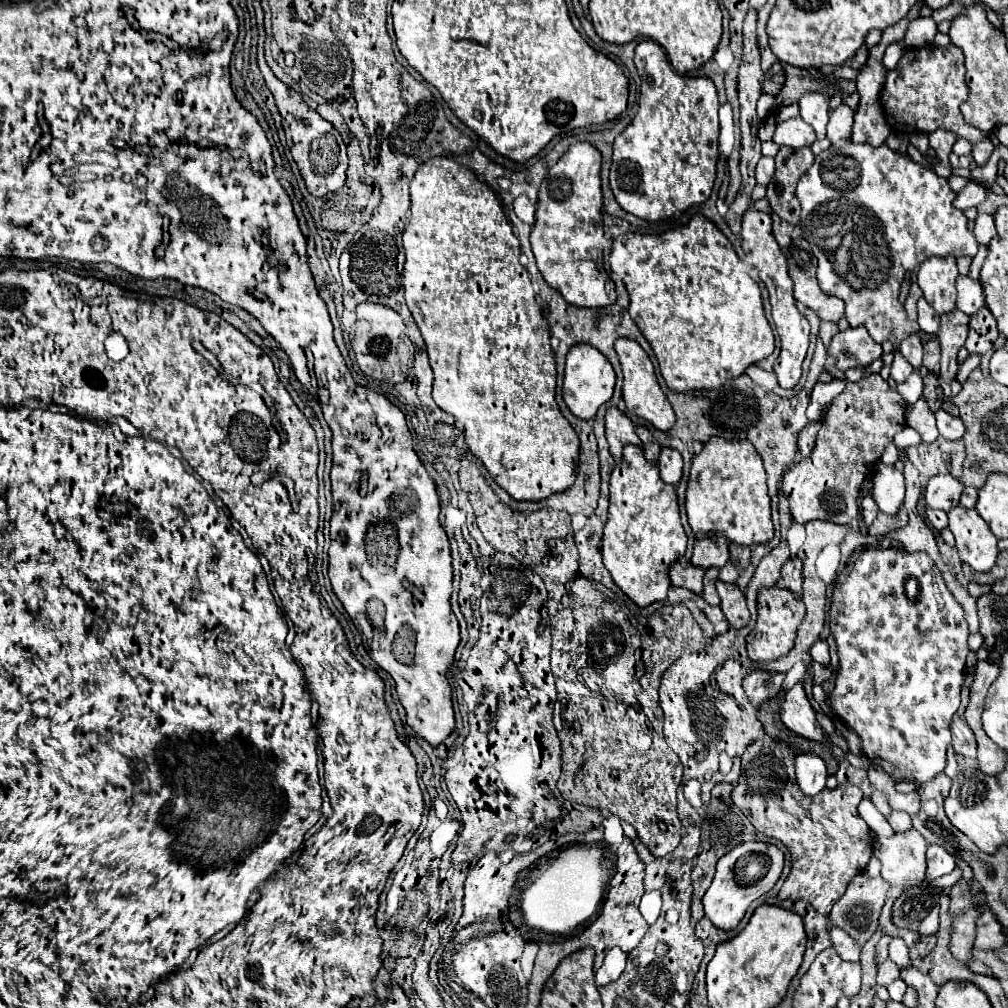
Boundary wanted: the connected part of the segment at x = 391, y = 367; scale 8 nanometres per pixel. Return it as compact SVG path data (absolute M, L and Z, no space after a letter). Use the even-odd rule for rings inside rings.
M361 303L357 305L355 313L357 313L357 321L351 327L349 337L351 337L351 347L355 351L361 371L381 381L391 381L391 383L405 381L409 377L409 371L413 369L415 349L407 337L407 327L401 321L399 313L393 311L391 307L375 305L375 303Z

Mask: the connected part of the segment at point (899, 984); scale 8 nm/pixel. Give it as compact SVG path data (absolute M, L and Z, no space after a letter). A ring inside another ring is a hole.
M899 977L899 979L895 979L887 989L889 989L889 995L891 995L893 1001L903 1001L903 995L905 995L907 985L905 985L905 981L901 981L901 977Z

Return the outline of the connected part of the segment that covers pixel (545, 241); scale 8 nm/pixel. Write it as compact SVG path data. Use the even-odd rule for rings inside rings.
M575 143L541 183L531 249L543 279L577 307L605 307L615 301L615 285L603 269L601 209L601 153L591 143Z

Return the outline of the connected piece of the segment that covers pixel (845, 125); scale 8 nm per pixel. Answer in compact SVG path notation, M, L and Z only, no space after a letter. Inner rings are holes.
M839 105L831 117L829 117L829 125L827 125L827 139L833 145L845 145L847 137L851 135L851 127L853 127L853 115L855 111L847 105Z

